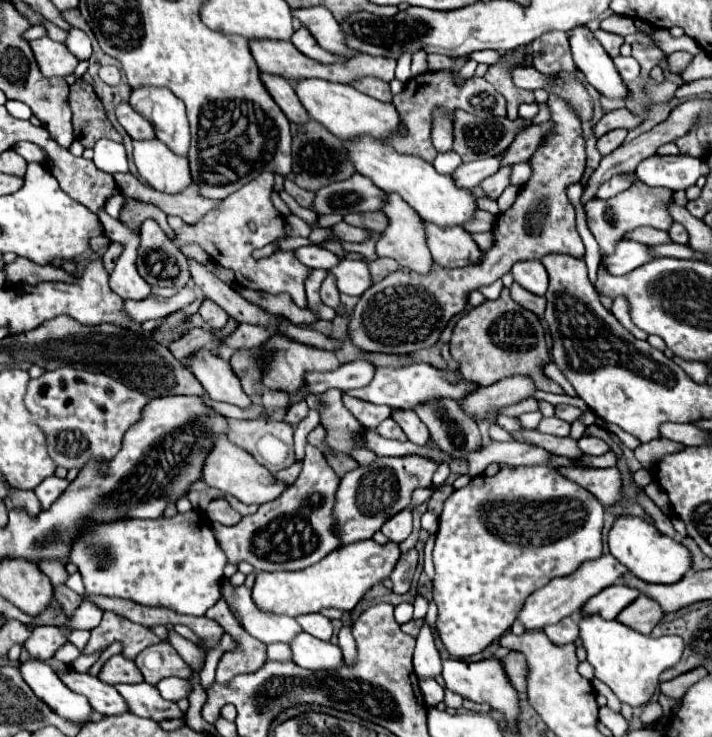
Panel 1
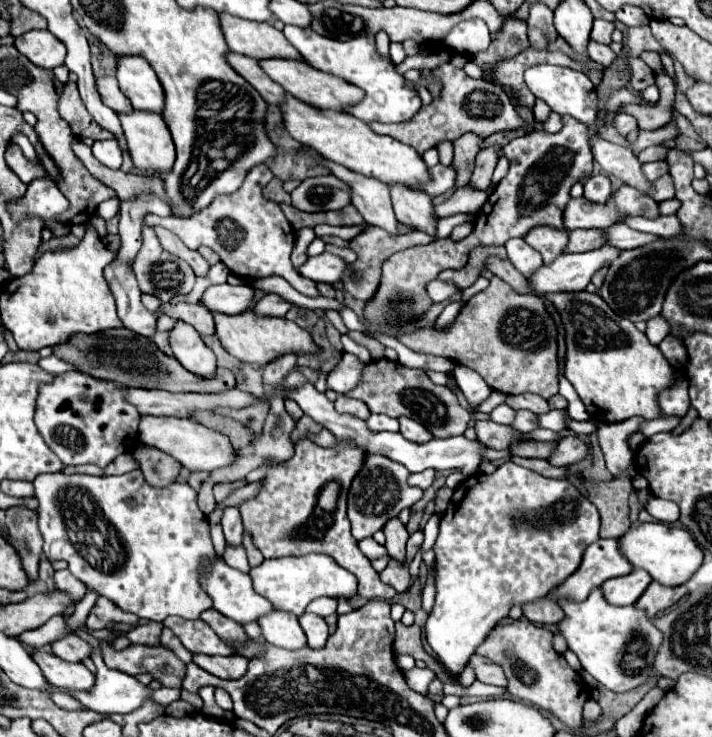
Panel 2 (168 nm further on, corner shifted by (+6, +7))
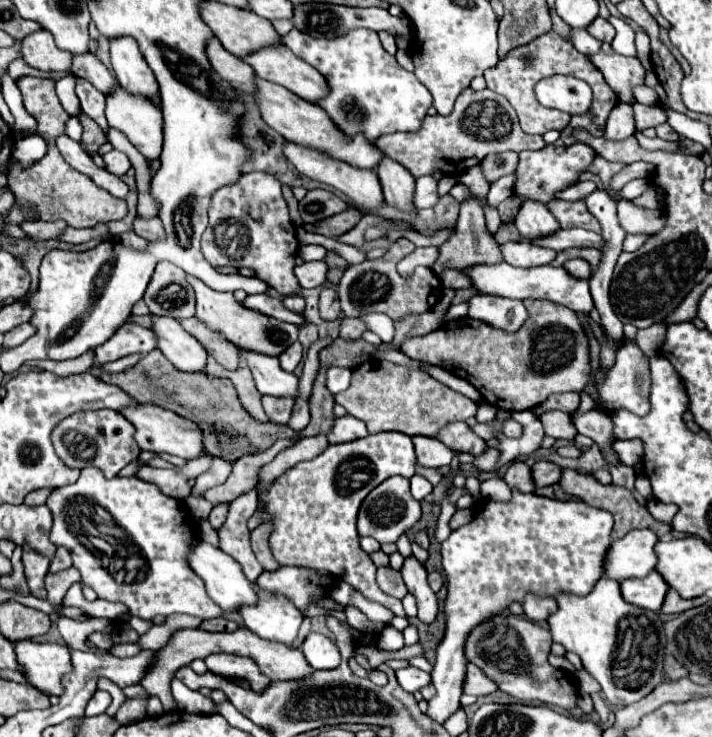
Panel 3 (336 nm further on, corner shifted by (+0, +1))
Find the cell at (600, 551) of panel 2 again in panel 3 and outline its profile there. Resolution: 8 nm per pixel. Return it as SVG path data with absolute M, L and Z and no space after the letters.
M635 529L623 539L613 541L605 565L605 577L619 581L629 577L645 577L657 565L657 555L653 551L657 541L659 537L651 529Z

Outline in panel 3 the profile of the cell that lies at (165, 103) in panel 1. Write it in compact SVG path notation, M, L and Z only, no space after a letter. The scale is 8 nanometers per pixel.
M115 37L111 39L111 65L115 77L123 89L139 93L147 99L159 93L155 75L151 73L145 57L139 51L139 45L133 37Z

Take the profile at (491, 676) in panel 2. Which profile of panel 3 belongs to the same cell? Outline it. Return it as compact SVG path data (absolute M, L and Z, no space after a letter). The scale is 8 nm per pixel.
M467 663L467 671L465 671L465 679L463 679L463 693L481 697L481 695L491 695L495 691L497 691L497 685L491 683L491 679L483 677L479 667Z

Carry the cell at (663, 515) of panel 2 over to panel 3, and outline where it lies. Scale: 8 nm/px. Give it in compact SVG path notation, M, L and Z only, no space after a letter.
M649 499L649 501L647 501L647 509L649 509L649 513L651 513L655 519L659 519L659 521L663 521L663 523L671 523L673 517L675 517L675 513L679 511L677 505L673 505L673 503L661 503L661 501L657 501L657 499Z

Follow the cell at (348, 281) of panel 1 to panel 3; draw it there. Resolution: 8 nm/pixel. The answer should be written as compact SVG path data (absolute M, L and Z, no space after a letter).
M313 261L313 263L301 263L293 269L293 275L297 277L299 285L305 289L311 287L319 287L325 283L325 273L327 273L327 265L323 261Z

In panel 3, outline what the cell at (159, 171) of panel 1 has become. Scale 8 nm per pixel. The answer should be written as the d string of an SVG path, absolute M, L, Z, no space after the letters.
M115 87L111 93L107 93L107 121L113 129L119 129L141 155L151 161L159 159L163 147L163 115L143 95L133 95L123 87Z

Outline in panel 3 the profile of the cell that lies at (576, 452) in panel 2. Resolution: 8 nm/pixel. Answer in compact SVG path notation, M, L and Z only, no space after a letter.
M537 461L531 467L531 479L533 479L535 487L555 485L559 481L559 473L561 473L561 469L555 463L549 463L549 461Z

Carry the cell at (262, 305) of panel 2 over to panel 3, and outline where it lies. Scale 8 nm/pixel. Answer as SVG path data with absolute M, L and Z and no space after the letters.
M287 295L287 297L283 297L283 303L295 313L303 313L303 309L305 309L305 299L301 295Z

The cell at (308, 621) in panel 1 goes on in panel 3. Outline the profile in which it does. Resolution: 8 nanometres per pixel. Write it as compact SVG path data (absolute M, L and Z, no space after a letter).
M309 633L301 651L303 651L305 659L309 661L309 665L319 671L335 669L341 663L341 655L339 655L337 645L321 633Z

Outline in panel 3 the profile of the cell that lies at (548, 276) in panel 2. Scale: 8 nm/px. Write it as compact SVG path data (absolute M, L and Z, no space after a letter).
M507 263L497 265L471 265L465 267L463 273L471 279L471 287L475 287L477 293L483 295L495 295L495 297L509 297L509 299L547 299L553 303L559 303L567 309L573 309L575 313L591 313L593 301L591 293L587 289L587 281L575 281L565 269L561 267L531 267L531 269L519 269L511 267Z

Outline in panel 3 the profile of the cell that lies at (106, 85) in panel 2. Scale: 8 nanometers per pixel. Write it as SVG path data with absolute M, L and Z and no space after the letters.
M91 51L81 53L81 55L73 55L71 73L75 77L87 79L101 93L111 93L111 89L115 89L115 85L117 85L117 79L109 73L109 69Z

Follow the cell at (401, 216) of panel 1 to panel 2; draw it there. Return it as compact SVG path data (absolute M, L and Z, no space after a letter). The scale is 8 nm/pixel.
M325 161L325 165L331 169L333 175L343 179L351 187L351 203L361 211L363 219L371 225L377 225L385 229L389 235L397 235L399 221L393 211L391 203L391 189L389 185L381 183L379 179L357 175L341 165Z

